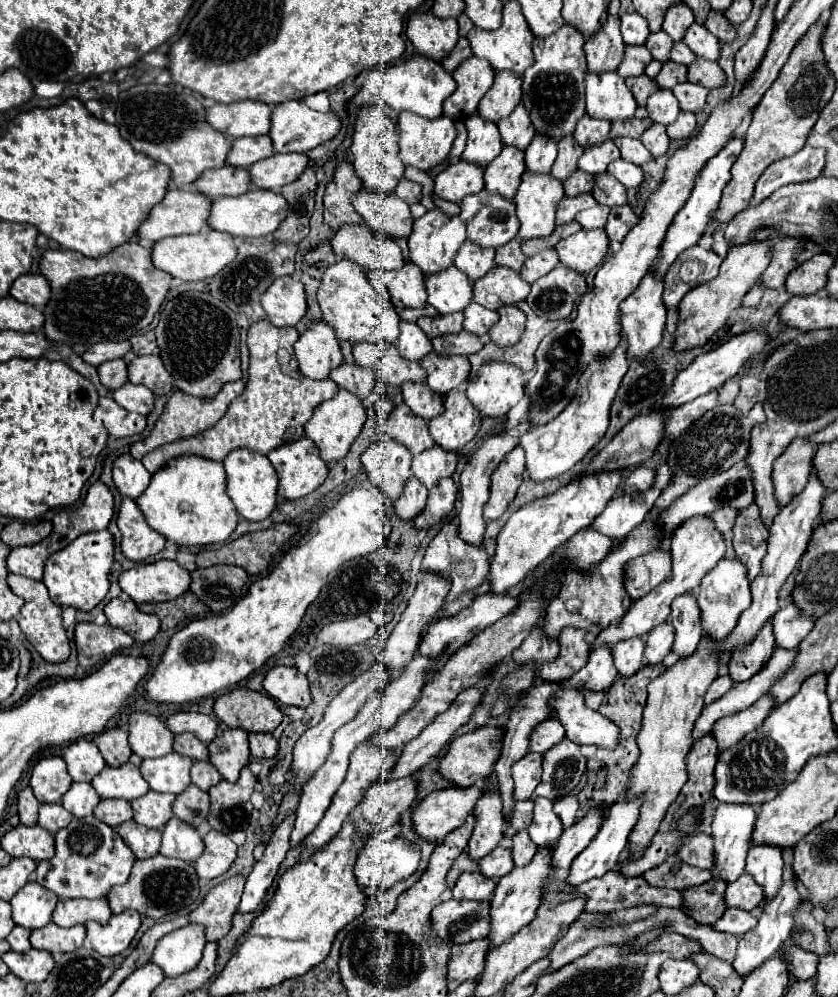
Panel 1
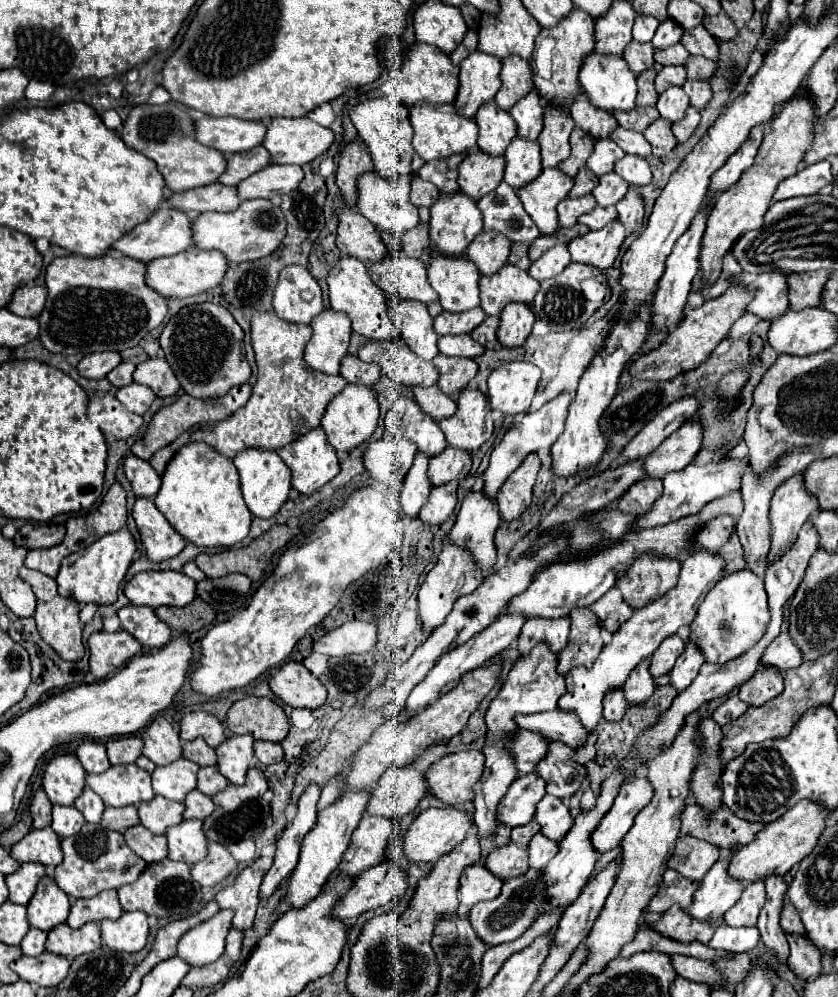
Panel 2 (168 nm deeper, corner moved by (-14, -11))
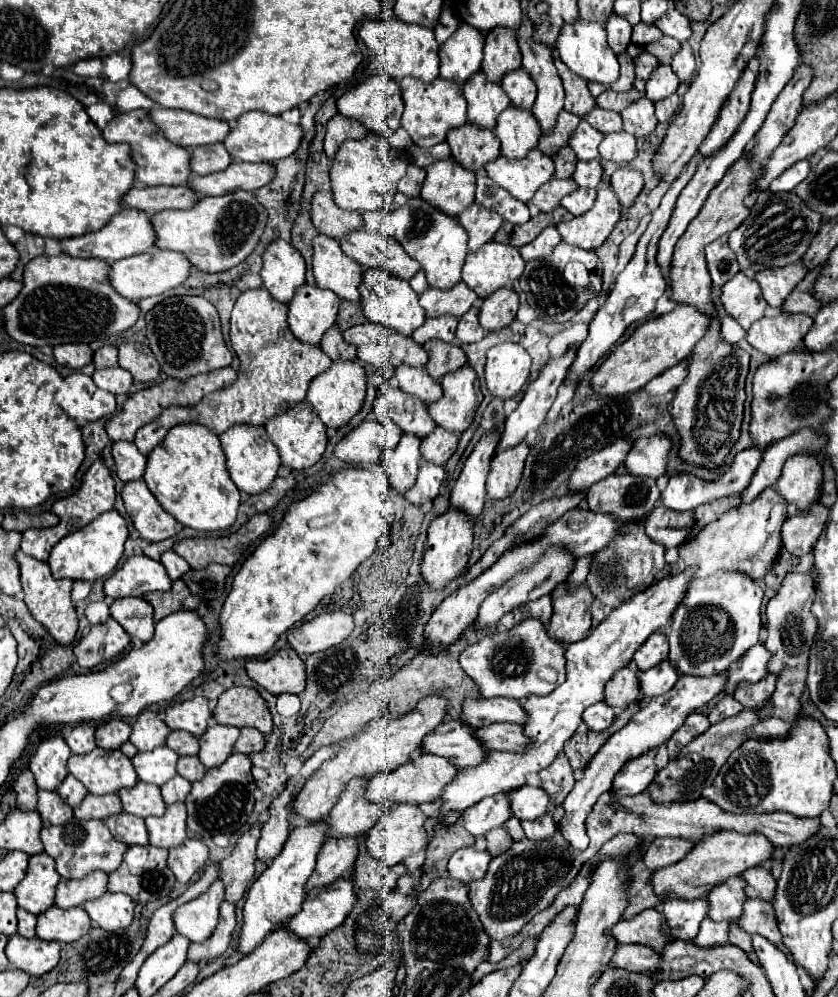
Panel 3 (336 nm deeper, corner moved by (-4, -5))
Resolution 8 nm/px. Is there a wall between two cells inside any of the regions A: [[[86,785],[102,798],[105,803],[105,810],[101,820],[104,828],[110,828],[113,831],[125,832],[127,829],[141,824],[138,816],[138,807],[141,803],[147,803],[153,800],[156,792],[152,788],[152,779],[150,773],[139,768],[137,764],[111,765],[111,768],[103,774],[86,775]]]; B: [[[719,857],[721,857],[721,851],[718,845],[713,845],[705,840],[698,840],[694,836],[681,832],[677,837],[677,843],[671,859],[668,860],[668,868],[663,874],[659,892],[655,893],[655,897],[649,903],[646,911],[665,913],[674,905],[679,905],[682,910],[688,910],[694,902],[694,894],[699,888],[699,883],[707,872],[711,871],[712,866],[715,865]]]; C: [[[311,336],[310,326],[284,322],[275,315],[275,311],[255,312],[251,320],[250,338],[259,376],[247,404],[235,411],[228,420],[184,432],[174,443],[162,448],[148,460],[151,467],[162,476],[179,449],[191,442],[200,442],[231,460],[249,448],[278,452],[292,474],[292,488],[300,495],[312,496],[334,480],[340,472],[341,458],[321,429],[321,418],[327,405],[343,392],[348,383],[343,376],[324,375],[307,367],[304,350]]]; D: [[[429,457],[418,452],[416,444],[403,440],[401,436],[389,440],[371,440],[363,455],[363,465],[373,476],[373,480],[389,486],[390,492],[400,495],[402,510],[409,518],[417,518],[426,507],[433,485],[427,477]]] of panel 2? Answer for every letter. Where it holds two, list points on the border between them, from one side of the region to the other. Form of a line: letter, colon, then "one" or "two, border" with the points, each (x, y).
A: two, border (106, 807), (108, 805), (135, 805), (137, 807)
B: two, border (668, 867), (676, 869), (698, 883)
C: two, border (319, 427), (308, 431), (277, 451)
D: two, border (417, 450), (403, 481), (400, 495)

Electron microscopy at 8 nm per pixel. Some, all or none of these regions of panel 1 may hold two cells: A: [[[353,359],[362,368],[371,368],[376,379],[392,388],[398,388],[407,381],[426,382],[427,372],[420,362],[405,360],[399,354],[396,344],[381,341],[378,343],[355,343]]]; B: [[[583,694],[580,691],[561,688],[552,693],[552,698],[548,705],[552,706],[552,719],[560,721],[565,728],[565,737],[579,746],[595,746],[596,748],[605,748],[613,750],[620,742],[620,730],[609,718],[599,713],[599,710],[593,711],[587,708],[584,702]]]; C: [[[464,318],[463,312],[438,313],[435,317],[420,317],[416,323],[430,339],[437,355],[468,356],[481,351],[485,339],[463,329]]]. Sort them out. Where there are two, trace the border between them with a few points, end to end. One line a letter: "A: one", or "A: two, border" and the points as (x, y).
A: one
B: one
C: two, border (462, 329), (435, 336), (430, 340)

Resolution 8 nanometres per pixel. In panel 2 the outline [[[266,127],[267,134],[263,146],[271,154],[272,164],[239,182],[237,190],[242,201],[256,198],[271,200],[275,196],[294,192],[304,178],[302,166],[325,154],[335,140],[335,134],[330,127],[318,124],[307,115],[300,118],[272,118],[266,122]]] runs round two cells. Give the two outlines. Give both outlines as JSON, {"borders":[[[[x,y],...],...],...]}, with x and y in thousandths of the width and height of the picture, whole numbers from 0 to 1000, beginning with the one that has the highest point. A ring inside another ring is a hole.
{"borders":[[[[366,115],[358,118],[325,118],[317,122],[317,127],[319,134],[314,146],[323,154],[323,162],[327,164],[354,166],[370,164],[376,158],[388,154],[400,140],[400,134],[394,127],[379,124]]],[[[325,163],[285,183],[283,191],[289,202],[305,199],[323,201],[351,193],[362,179],[360,166]]]]}

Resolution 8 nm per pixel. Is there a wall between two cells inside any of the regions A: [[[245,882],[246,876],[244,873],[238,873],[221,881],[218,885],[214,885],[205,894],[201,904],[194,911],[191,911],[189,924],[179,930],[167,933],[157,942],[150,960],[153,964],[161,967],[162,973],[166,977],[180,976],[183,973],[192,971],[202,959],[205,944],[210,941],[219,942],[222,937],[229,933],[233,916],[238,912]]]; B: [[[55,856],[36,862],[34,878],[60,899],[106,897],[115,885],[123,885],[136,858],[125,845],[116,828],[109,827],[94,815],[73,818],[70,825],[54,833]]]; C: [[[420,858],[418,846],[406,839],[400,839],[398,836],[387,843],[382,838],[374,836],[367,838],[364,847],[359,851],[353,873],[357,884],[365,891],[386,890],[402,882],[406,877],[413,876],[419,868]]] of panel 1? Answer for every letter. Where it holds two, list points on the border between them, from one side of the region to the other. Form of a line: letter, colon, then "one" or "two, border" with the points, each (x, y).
A: two, border (190, 922), (199, 923), (204, 927), (204, 937), (207, 941)
B: one
C: one

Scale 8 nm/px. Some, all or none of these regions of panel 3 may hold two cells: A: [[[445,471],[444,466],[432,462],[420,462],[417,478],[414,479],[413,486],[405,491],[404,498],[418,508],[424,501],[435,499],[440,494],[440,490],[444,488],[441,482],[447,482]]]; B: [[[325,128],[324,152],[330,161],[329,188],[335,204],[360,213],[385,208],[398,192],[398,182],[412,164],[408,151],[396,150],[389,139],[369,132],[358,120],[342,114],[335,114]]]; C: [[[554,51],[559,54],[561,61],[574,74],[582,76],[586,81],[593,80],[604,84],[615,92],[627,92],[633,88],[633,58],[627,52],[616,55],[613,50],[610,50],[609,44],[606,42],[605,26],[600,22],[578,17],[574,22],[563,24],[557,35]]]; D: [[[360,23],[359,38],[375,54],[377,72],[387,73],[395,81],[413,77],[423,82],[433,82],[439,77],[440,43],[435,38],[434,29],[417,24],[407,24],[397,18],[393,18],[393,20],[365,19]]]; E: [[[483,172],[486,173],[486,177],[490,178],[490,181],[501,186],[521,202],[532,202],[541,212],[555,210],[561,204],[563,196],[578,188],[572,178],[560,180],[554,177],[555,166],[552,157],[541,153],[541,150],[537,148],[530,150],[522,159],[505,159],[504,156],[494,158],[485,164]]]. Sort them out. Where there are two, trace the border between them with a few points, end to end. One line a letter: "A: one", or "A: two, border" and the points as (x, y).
A: one
B: two, border (370, 133), (367, 133), (361, 139), (345, 139), (338, 146), (332, 161)
C: two, border (618, 55), (619, 72), (609, 87)
D: one
E: two, border (553, 177), (545, 181), (532, 194), (530, 200)

